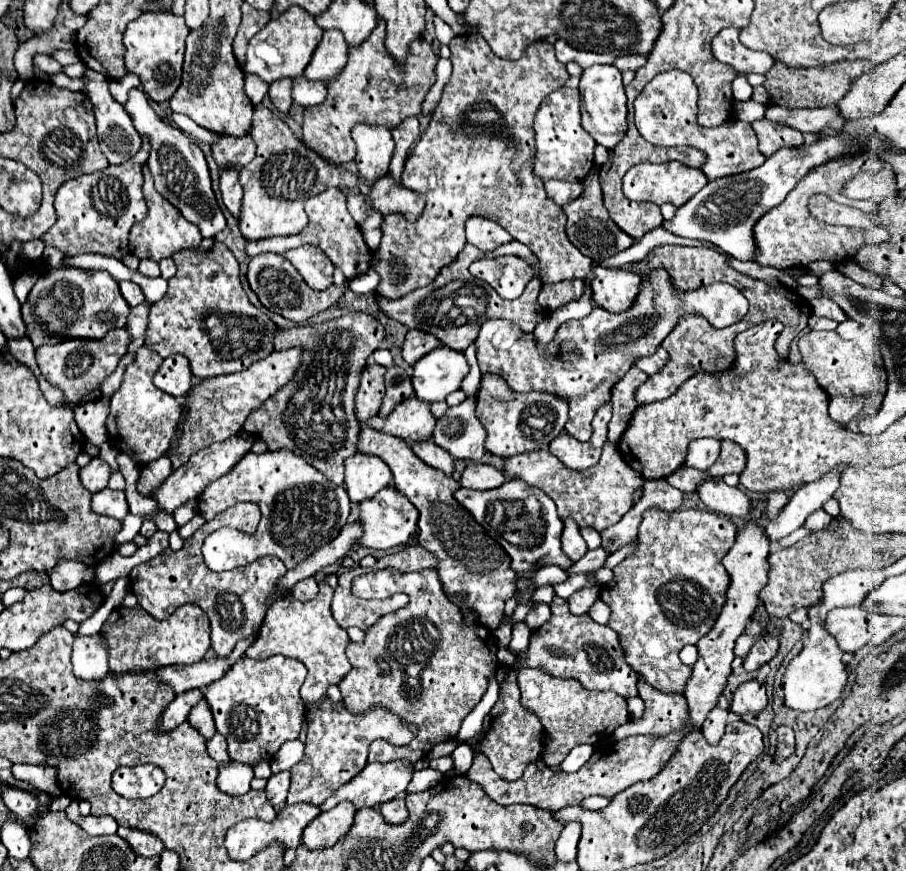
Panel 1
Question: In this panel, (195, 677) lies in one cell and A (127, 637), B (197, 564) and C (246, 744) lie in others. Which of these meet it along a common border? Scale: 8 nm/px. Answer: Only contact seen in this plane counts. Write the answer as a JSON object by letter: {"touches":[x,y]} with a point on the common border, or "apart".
{"A":{"touches":[179,664]},"B":{"touches":[234,648]},"C":{"touches":[224,674]}}

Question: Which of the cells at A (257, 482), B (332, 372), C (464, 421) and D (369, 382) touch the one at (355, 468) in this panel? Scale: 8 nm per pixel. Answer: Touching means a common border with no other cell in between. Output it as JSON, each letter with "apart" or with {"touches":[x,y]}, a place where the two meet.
{"A":{"touches":[347,493]},"B":{"touches":[344,467]},"C":"apart","D":"apart"}

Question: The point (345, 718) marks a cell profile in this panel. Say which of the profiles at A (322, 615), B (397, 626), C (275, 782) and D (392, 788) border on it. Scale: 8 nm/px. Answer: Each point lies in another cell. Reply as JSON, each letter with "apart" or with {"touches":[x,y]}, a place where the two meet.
{"A":{"touches":[317,703]},"B":{"touches":[382,738]},"C":{"touches":[288,788]},"D":{"touches":[343,784]}}

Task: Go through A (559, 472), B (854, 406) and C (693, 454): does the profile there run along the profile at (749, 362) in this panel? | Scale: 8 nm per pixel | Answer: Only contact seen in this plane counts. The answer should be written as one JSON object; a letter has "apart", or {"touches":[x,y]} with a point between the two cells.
{"A":{"touches":[629,464]},"B":{"touches":[829,415]},"C":{"touches":[699,438]}}

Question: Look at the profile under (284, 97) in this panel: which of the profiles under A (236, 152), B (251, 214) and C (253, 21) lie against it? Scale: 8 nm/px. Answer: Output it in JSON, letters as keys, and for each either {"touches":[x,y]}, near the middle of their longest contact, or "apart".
{"A":"apart","B":{"touches":[277,113]},"C":"apart"}

